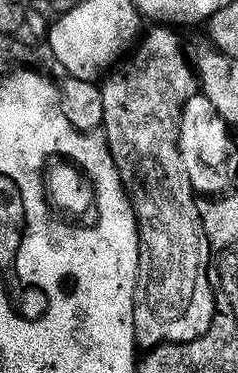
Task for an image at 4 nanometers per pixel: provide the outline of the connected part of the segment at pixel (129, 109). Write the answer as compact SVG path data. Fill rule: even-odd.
M161 28L165 29L153 29L146 37L144 34L136 48L99 85L103 99L103 136L113 154L113 160L117 162L117 168L127 178L133 218L137 220L133 340L140 348L142 345L142 350L145 351L152 349L154 345L168 345L170 341L190 341L192 337L203 335L207 327L211 327L213 318L213 289L209 286L211 253L201 232L201 222L197 215L199 201L198 198L193 198L195 190L191 169L179 144L179 114L190 96L188 93L192 89L194 92L195 73L190 62L189 65L185 62L185 57L181 54L181 41L169 30L172 28Z

